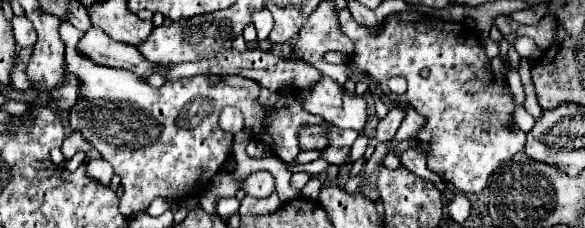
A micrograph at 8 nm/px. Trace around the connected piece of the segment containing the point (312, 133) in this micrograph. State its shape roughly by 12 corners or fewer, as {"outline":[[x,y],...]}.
{"outline":[[306,127],[300,133],[300,147],[326,147],[328,137],[320,127]]}

